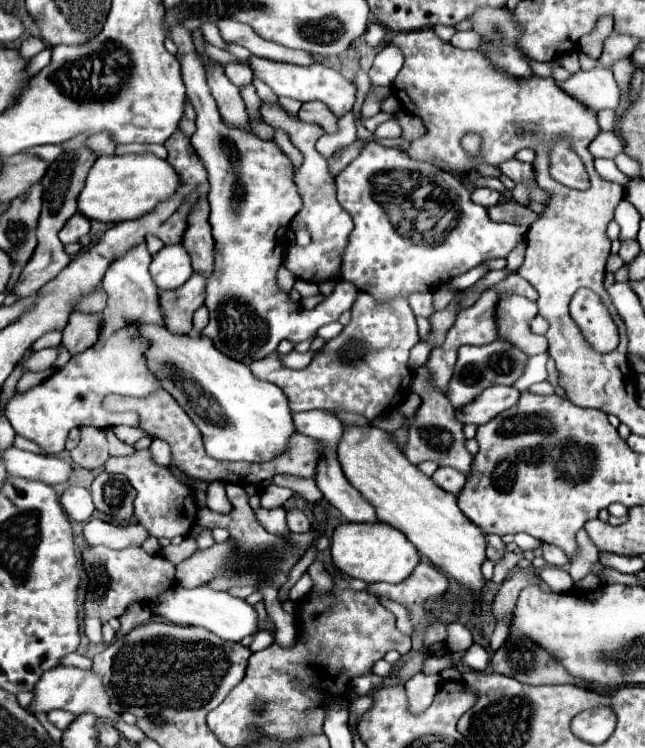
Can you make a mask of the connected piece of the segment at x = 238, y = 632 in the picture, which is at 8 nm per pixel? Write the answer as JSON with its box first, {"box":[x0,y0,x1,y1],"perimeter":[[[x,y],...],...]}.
{"box":[152,585,258,641],"perimeter":[[[176,585],[174,589],[164,591],[156,605],[152,607],[154,615],[160,615],[162,619],[178,625],[202,625],[214,635],[222,637],[224,641],[240,641],[248,635],[254,635],[258,631],[258,613],[252,605],[248,605],[244,599],[232,597],[230,593],[214,591],[208,587],[196,587],[196,589],[184,589]]]}

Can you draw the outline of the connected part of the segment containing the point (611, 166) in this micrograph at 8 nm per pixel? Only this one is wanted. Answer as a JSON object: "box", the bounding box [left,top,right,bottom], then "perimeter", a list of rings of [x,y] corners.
{"box":[594,159,628,188],"perimeter":[[[594,159],[594,166],[602,179],[606,179],[606,181],[614,181],[614,183],[618,183],[624,188],[627,186],[628,177],[616,167],[616,163],[614,163],[612,159]]]}

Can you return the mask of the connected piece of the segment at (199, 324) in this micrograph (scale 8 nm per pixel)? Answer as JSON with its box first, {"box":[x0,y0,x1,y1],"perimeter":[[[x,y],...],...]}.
{"box":[192,305,208,335],"perimeter":[[[202,305],[196,313],[194,313],[194,329],[192,335],[200,335],[200,331],[208,325],[208,309]]]}

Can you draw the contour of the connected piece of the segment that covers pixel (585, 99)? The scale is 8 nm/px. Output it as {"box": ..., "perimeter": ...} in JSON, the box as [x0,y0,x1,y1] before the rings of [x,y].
{"box":[558,63,620,111],"perimeter":[[[600,63],[590,71],[572,73],[558,85],[592,111],[616,109],[620,103],[620,89],[612,77],[612,71]]]}

